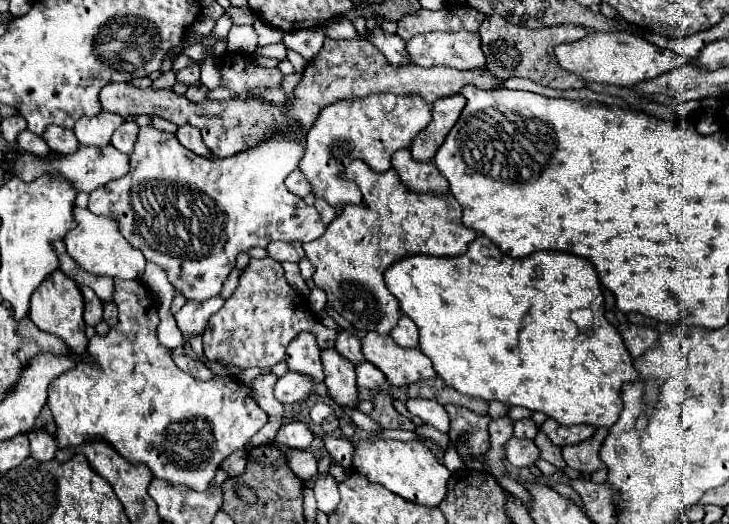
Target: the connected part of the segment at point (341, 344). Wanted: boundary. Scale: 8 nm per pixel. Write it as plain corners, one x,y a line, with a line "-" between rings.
344,328
336,334
336,350
348,360
352,360
354,364
364,360
364,356
360,354
360,338
354,332
348,332

